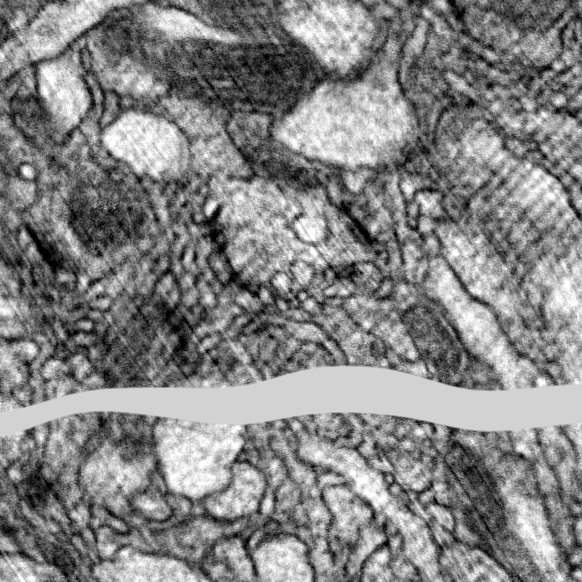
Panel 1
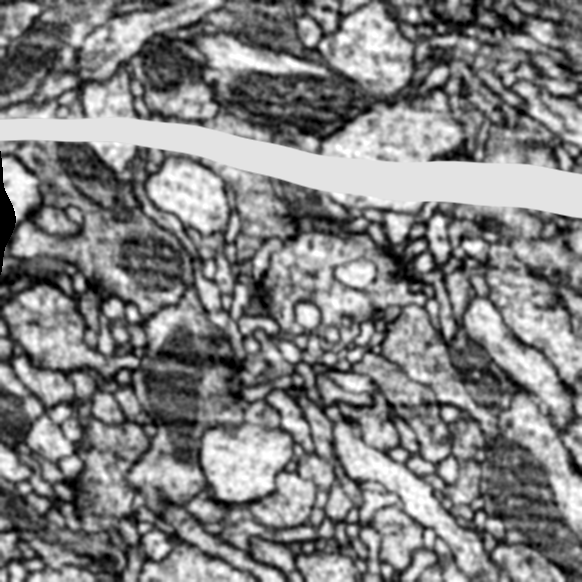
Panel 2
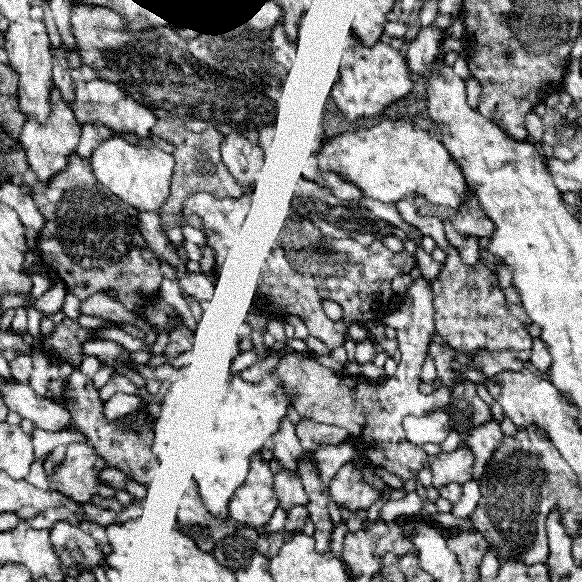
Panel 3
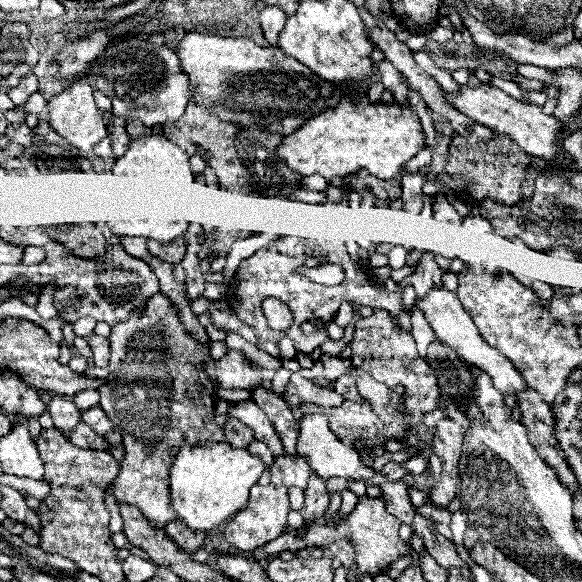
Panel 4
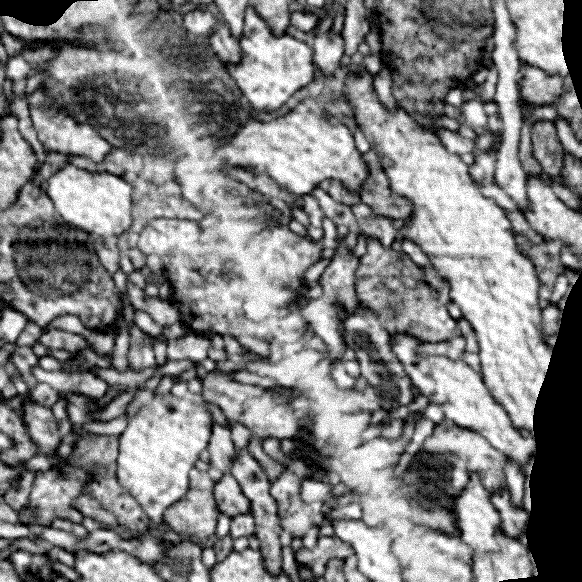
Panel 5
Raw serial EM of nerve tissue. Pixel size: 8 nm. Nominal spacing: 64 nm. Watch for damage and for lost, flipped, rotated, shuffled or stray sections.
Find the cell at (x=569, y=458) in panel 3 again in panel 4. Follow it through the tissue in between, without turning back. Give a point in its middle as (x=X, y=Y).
(x=442, y=308)

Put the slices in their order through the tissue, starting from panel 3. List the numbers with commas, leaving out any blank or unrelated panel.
3, 5, 1, 2, 4

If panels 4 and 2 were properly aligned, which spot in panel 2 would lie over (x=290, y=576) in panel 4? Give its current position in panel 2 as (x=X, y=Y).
(x=312, y=564)

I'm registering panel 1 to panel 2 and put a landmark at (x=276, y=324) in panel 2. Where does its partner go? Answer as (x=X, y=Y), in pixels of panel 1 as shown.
(x=229, y=265)

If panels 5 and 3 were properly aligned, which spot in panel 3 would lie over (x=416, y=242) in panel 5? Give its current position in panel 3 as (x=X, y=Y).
(x=501, y=256)

